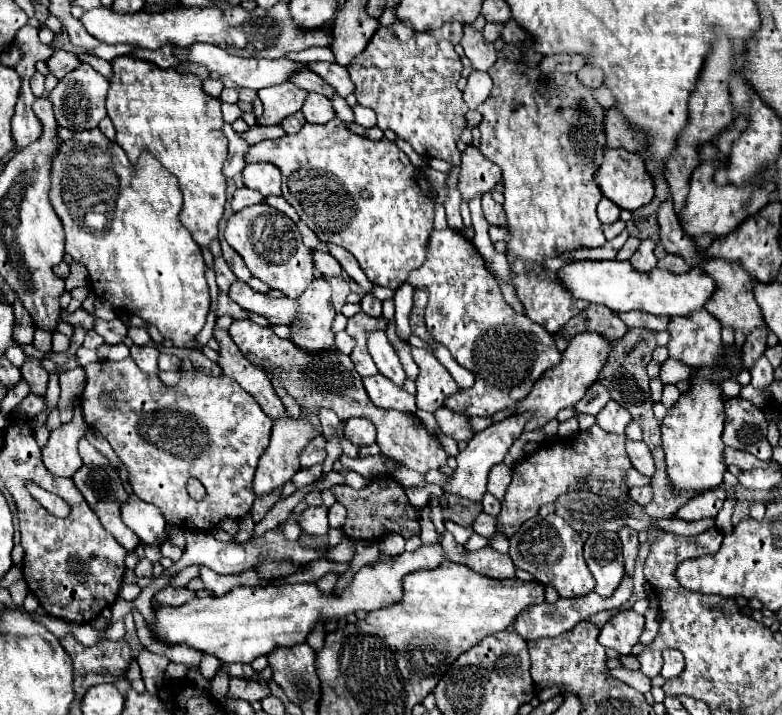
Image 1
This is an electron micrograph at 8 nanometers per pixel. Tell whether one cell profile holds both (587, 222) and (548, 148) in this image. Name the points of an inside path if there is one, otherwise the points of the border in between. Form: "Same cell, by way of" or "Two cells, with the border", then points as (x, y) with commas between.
Same cell, by way of (578, 211), (565, 181)

